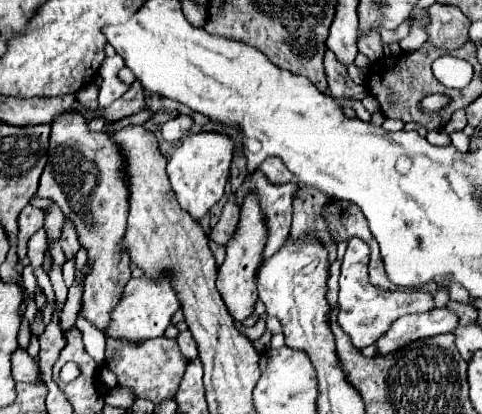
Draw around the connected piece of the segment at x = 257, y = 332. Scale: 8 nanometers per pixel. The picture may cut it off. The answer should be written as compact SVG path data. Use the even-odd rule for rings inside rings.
M259 320L252 327L244 327L240 322L235 322L235 327L251 341L259 339L267 330L265 320Z

